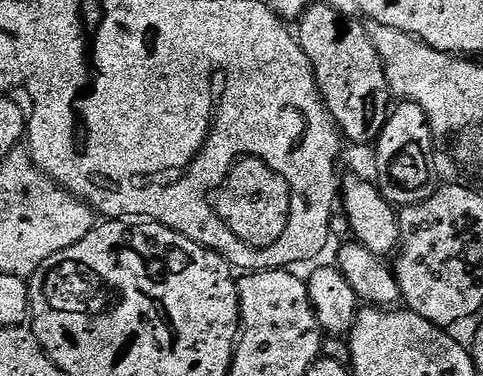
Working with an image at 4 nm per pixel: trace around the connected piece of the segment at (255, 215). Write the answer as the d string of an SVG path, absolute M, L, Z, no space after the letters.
M258 154L239 155L238 158L234 158L228 167L228 175L210 199L212 209L224 223L224 226L228 228L228 232L232 233L232 239L236 245L260 252L276 247L276 244L280 243L280 240L287 235L286 226L292 220L294 194L290 190L287 176L283 176L279 168L275 168L271 161L259 157Z

